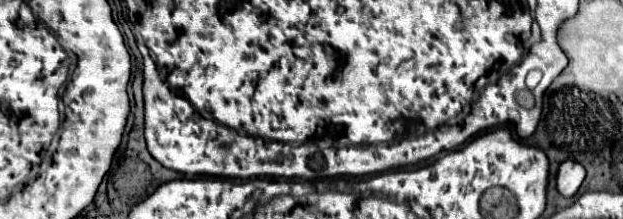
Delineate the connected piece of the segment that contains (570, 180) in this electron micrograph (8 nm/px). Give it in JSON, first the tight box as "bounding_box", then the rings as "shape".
{"bounding_box":[556,161,586,197],"shape":[[[564,161],[564,165],[558,169],[558,177],[556,177],[558,191],[564,197],[576,195],[584,177],[586,177],[586,169],[578,161]]]}

